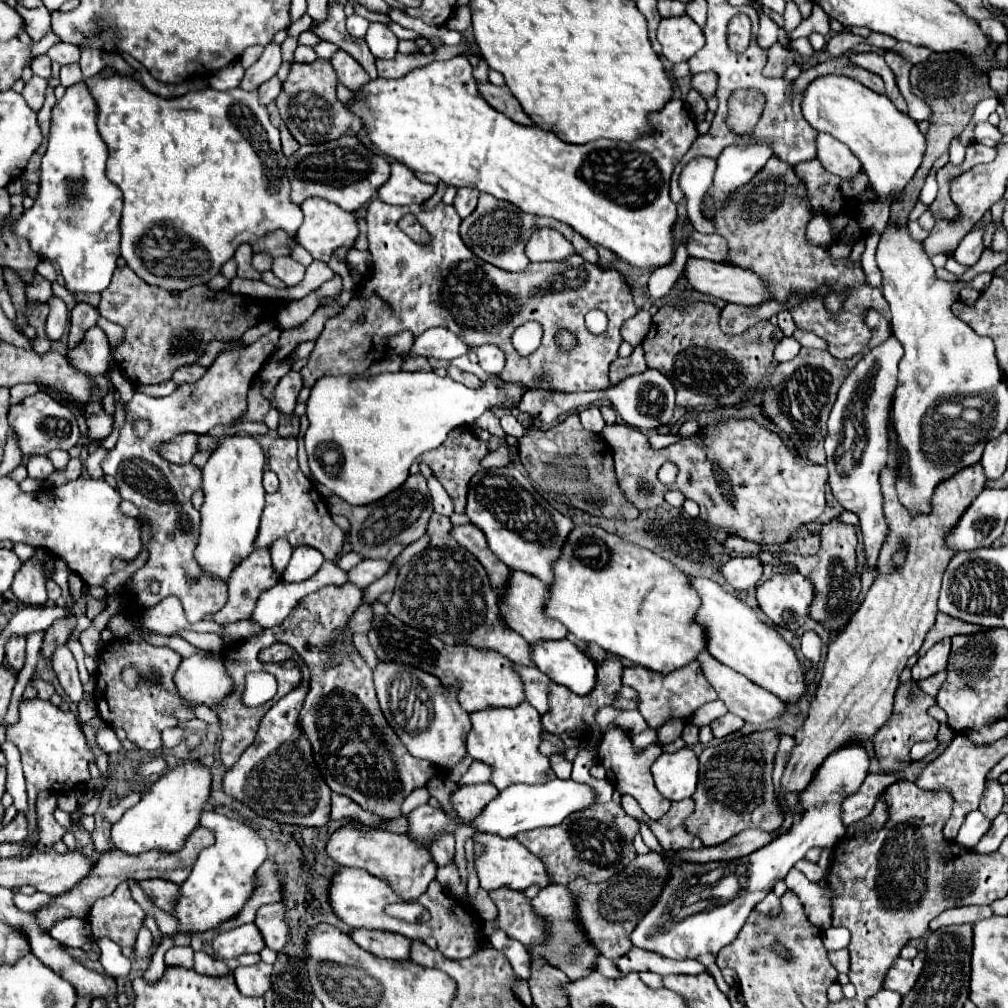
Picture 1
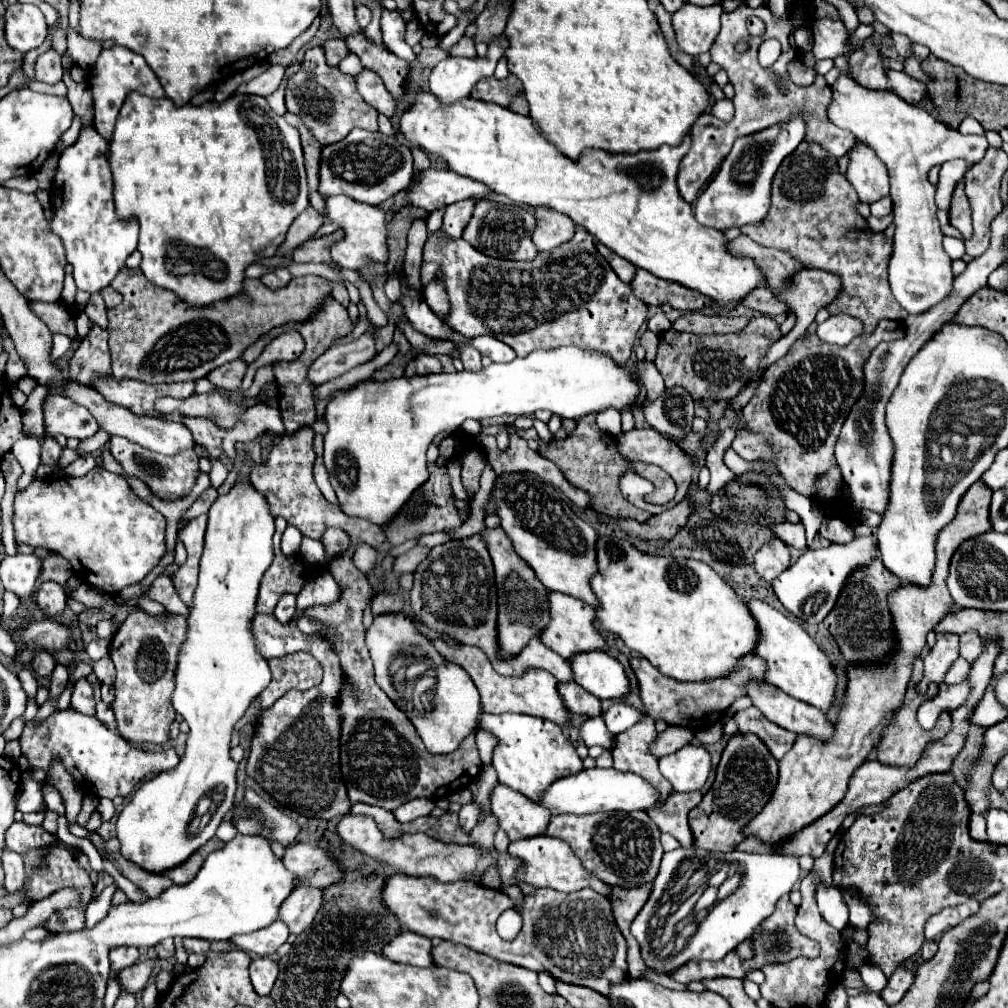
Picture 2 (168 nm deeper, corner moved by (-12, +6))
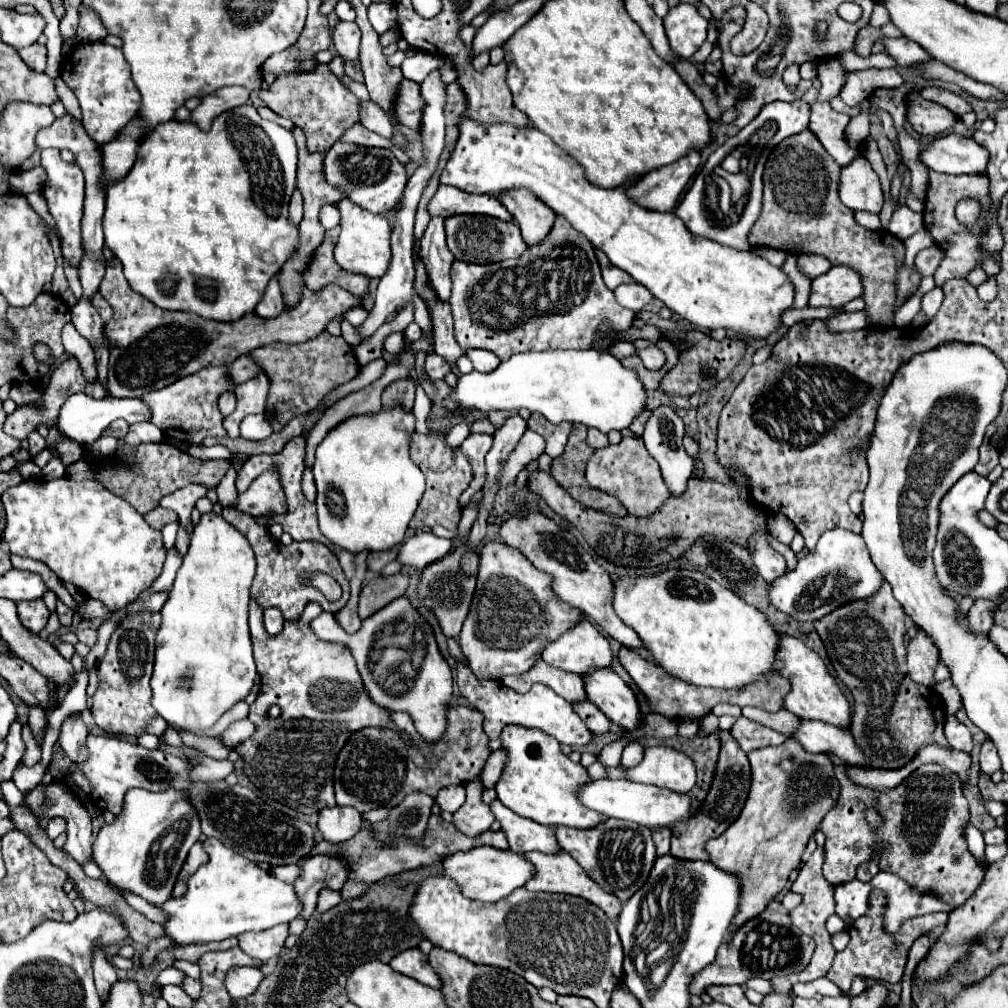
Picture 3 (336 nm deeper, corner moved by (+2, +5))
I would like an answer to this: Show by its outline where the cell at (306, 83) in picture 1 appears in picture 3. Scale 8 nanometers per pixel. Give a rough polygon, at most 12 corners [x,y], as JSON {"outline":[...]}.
{"outline":[[323,63],[259,97],[327,151],[359,123],[359,99]]}

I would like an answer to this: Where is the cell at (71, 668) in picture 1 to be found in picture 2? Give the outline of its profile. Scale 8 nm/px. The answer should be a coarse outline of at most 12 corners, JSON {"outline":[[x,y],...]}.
{"outline":[[79,680],[71,708],[95,716],[93,688],[87,680]]}

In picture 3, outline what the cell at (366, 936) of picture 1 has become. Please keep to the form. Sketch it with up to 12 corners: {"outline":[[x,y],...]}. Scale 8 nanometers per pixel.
{"outline":[[417,947],[389,961],[397,973],[425,985],[441,987],[427,955]]}

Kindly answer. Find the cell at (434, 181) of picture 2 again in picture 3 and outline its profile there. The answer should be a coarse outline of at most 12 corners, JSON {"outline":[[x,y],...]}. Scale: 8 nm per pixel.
{"outline":[[439,185],[429,215],[481,213],[513,219],[499,199]]}

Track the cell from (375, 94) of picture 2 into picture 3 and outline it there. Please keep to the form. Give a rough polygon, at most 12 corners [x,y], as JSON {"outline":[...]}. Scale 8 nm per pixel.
{"outline":[[361,101],[361,123],[387,139],[391,117],[375,101]]}

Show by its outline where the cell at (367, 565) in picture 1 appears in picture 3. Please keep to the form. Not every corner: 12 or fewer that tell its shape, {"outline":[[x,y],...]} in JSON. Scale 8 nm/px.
{"outline":[[431,531],[409,537],[397,561],[425,567],[453,547]]}

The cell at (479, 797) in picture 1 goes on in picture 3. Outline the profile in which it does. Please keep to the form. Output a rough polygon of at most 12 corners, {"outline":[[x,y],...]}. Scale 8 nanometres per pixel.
{"outline":[[499,799],[489,807],[513,853],[559,849],[551,827],[517,815]]}

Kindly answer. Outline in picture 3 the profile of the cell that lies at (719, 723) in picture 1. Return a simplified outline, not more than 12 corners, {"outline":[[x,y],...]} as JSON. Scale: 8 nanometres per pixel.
{"outline":[[743,715],[731,733],[745,753],[787,739]]}

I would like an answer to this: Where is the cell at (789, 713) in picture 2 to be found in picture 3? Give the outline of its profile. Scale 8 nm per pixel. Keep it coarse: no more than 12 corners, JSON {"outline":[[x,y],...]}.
{"outline":[[801,719],[791,737],[807,753],[833,753],[869,767],[853,735],[829,723]]}

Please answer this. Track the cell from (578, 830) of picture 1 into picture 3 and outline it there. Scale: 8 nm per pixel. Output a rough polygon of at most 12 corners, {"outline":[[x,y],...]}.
{"outline":[[605,819],[553,825],[599,887],[623,903],[657,857],[651,831]]}

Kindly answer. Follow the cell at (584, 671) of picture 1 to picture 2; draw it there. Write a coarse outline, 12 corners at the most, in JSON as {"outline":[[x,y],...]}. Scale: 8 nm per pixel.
{"outline":[[607,652],[577,654],[575,682],[597,698],[629,696],[629,678]]}

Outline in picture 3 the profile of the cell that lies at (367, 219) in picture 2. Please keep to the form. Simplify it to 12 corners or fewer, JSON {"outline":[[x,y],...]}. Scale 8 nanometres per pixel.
{"outline":[[349,199],[335,203],[335,261],[379,279],[389,265],[389,221]]}

